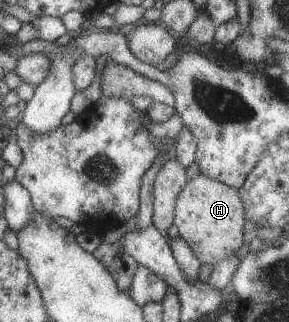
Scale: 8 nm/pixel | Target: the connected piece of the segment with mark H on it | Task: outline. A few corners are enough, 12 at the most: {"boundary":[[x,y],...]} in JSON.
{"boundary":[[186,180],[173,225],[201,264],[235,254],[245,220],[238,190]]}

